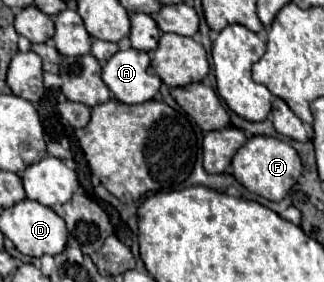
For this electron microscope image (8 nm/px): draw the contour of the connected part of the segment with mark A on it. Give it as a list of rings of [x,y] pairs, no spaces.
[[[137,49],[117,51],[103,65],[101,77],[109,87],[109,91],[121,103],[139,105],[151,101],[161,87],[161,79],[147,71],[149,63],[151,59],[145,51],[137,51]]]

